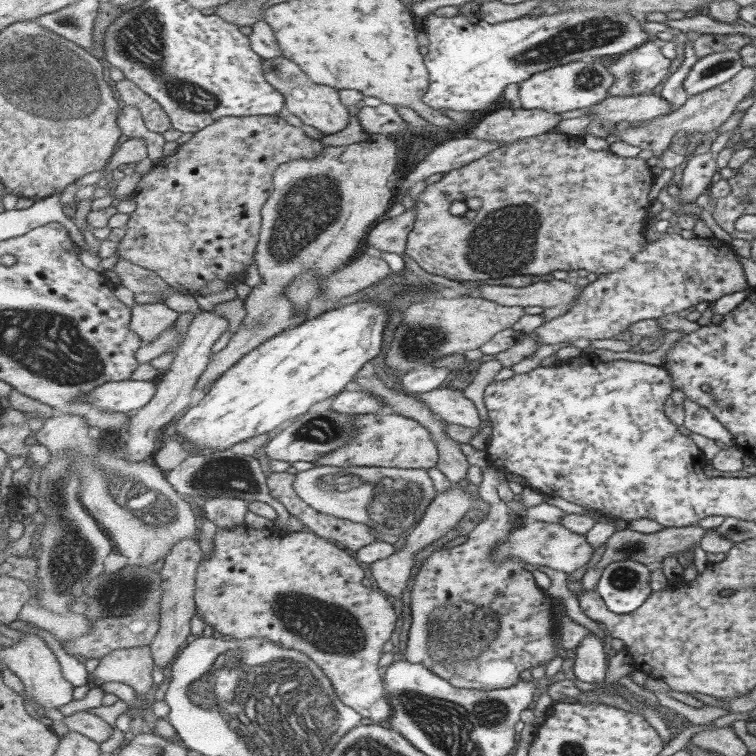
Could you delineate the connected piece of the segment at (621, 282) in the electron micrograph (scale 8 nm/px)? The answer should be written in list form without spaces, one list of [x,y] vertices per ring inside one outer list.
[[[660,233],[658,240],[654,240],[638,254],[638,258],[624,264],[622,269],[614,272],[602,273],[598,280],[581,289],[574,306],[564,316],[553,321],[547,321],[530,335],[536,335],[540,344],[549,345],[551,348],[562,346],[563,343],[586,338],[588,340],[614,338],[621,332],[626,332],[634,323],[642,320],[657,319],[666,314],[678,314],[686,308],[693,308],[700,302],[713,302],[732,294],[747,290],[750,286],[744,273],[742,263],[732,250],[731,244],[713,238],[683,238],[680,233]]]

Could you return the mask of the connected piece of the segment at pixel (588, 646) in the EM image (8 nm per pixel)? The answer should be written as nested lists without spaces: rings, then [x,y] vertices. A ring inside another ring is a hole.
[[[591,633],[577,647],[573,670],[586,682],[603,682],[606,676],[606,655],[604,641],[598,634]]]

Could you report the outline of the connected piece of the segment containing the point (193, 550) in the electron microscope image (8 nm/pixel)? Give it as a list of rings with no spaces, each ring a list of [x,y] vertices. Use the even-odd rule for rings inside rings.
[[[184,538],[180,540],[172,552],[166,556],[163,568],[160,571],[162,576],[163,598],[163,628],[151,644],[156,664],[163,669],[178,658],[178,655],[186,648],[188,638],[192,636],[192,620],[198,613],[197,593],[197,568],[202,559],[203,553],[197,539]]]

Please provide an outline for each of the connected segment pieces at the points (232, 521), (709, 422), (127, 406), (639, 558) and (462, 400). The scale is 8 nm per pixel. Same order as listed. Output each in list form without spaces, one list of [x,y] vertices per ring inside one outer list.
[[[212,498],[205,500],[206,515],[220,527],[240,527],[246,525],[247,514],[252,510],[252,504],[245,499]]]
[[[684,400],[686,416],[683,426],[692,433],[712,438],[714,441],[720,440],[722,444],[734,445],[732,434],[706,408],[700,408],[700,405],[692,400]]]
[[[126,380],[104,384],[90,395],[91,404],[104,411],[130,414],[132,410],[148,406],[158,394],[158,385],[151,381]]]
[[[685,526],[685,527],[664,527],[662,530],[644,534],[631,529],[620,529],[612,533],[605,540],[605,550],[601,560],[594,565],[597,570],[603,571],[606,566],[618,561],[634,561],[640,564],[652,564],[652,562],[662,562],[667,556],[680,556],[686,550],[694,550],[696,546],[701,544],[701,538],[709,532],[709,529],[701,526]]]
[[[444,386],[443,389],[432,390],[423,394],[423,401],[449,424],[458,424],[478,430],[482,424],[482,416],[466,394],[460,389]]]

